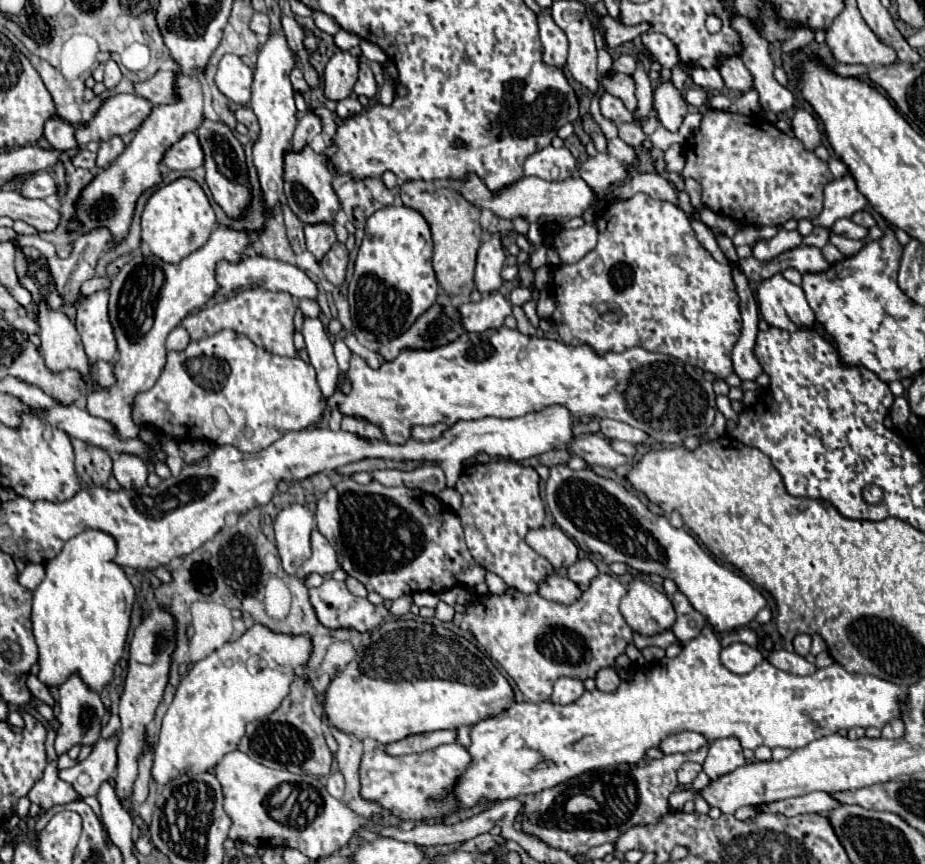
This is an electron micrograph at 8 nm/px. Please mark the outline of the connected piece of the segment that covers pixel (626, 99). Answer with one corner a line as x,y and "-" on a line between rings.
613,74
613,76
607,76
603,80
605,88
609,94
617,96
623,100
625,108
627,110
635,110
637,108
637,98
635,98
635,82
631,76
627,74

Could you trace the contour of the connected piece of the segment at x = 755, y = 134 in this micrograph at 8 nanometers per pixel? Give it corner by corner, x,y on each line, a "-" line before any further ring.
707,108
699,130
683,150
683,176
701,184
703,206
741,224
779,226
787,220
815,220
823,210
823,188
833,180
827,162
761,116

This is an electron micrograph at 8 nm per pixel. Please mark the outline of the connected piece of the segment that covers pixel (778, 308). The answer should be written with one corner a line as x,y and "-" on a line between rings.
775,274
759,284
757,290
759,312
769,326
781,328
785,320
799,328
813,328
815,314
805,300
801,286
791,284
781,274

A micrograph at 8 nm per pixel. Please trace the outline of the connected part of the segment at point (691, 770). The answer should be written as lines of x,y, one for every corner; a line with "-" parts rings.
685,762
679,772
677,772
677,778
679,778
679,784
691,784
693,778
701,772
701,764
697,762

